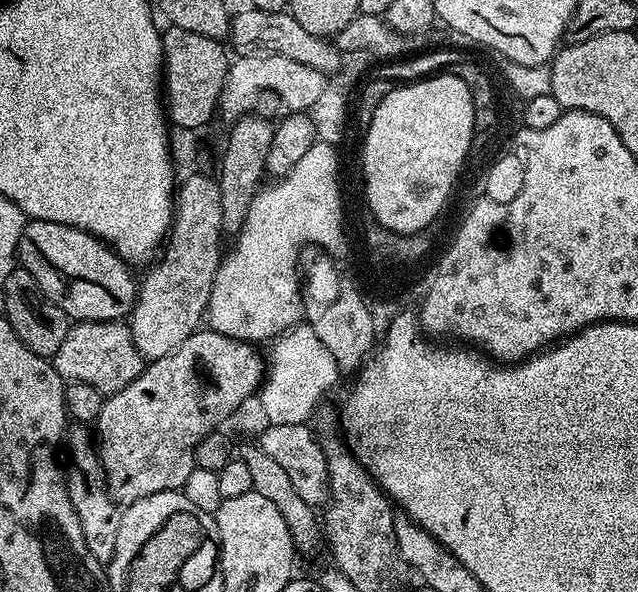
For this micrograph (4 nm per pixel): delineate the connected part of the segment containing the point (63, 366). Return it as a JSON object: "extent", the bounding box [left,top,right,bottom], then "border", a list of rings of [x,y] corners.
{"extent":[51,320,143,395],"border":[[[124,320],[79,321],[70,324],[67,339],[51,358],[55,371],[62,381],[78,381],[95,387],[95,391],[112,395],[123,391],[138,377],[143,368],[143,358],[131,339],[131,331]]]}

